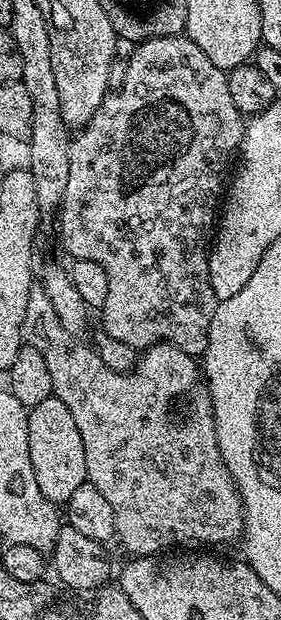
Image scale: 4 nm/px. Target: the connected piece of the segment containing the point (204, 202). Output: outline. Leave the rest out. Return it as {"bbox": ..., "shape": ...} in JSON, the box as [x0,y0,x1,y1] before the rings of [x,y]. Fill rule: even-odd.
{"bbox":[58,35,246,358],"shape":[[[186,35],[174,37],[155,37],[149,41],[141,41],[135,46],[132,58],[124,69],[124,82],[120,90],[109,92],[98,111],[73,136],[70,147],[70,167],[66,179],[66,191],[60,200],[58,218],[60,217],[60,241],[69,253],[69,258],[81,261],[90,259],[106,271],[106,279],[110,279],[110,291],[106,291],[106,303],[102,310],[104,316],[103,332],[114,335],[114,339],[122,339],[122,343],[130,343],[138,351],[160,341],[170,341],[192,357],[199,358],[208,346],[210,323],[214,319],[218,300],[208,278],[208,252],[206,242],[218,221],[217,206],[221,204],[222,194],[226,189],[224,172],[233,164],[237,156],[240,141],[246,132],[245,118],[234,107],[234,98],[230,95],[230,83],[225,70],[219,69]]]}

